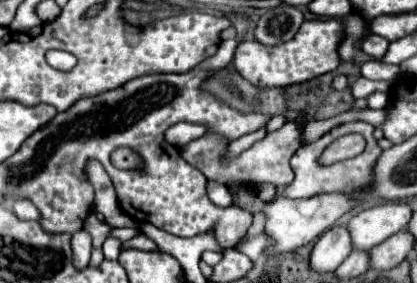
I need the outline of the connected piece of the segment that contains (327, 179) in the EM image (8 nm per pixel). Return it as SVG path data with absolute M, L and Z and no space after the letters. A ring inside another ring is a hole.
M346 122L346 124L340 124L336 128L332 128L328 134L324 134L320 140L312 142L312 144L306 144L302 146L290 160L290 168L292 172L296 174L294 182L290 186L286 186L284 190L284 196L286 198L312 198L316 194L324 194L324 192L354 192L356 188L366 188L370 182L372 182L372 166L376 162L376 158L380 156L380 146L376 144L374 136L374 126L368 124L368 122ZM352 132L358 132L366 138L366 150L356 156L356 158L350 158L350 160L342 160L342 162L336 162L332 166L322 166L318 164L318 158L320 154L324 152L324 148L334 142L336 138L340 136L346 136L346 134L352 134Z

